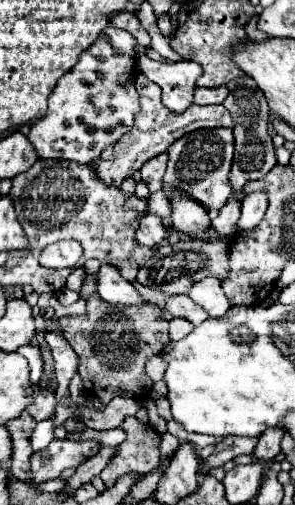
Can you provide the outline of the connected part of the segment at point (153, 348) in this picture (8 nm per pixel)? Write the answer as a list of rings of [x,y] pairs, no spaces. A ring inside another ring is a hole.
[[[91,295],[87,299],[87,309],[79,317],[57,317],[57,331],[63,333],[63,337],[71,343],[75,353],[79,355],[79,377],[87,389],[89,395],[97,397],[101,403],[109,403],[113,397],[131,397],[135,401],[143,401],[153,391],[153,381],[145,373],[145,363],[163,351],[163,347],[169,343],[169,333],[161,327],[161,311],[155,305],[145,307],[111,307],[105,303],[99,295]]]

